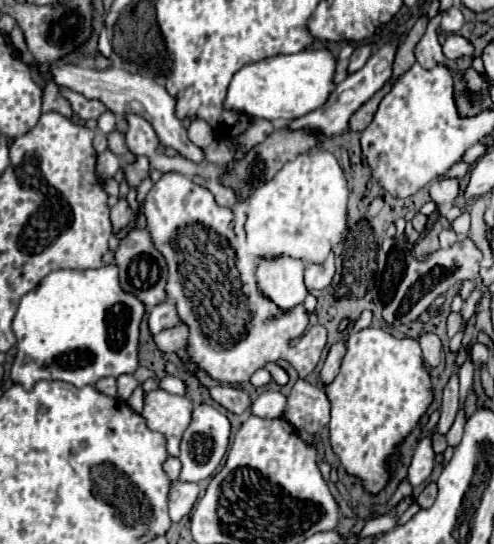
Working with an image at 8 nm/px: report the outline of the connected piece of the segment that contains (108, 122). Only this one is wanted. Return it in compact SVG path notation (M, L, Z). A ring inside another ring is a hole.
M108 110L98 118L98 130L102 130L104 134L110 134L114 130L114 124L116 124L116 116L110 114Z

